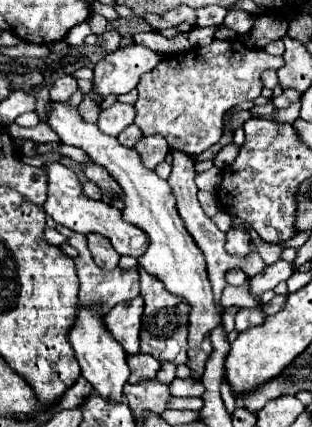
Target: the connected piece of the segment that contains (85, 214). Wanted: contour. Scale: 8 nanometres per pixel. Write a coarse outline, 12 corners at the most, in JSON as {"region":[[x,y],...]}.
{"region":[[47,162],[43,210],[73,232],[101,234],[121,256],[147,250],[141,228],[83,194],[73,170]]}

